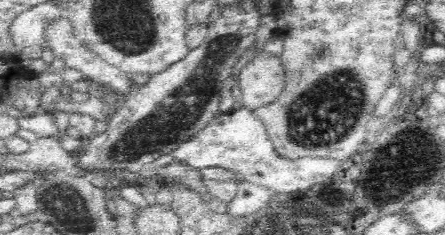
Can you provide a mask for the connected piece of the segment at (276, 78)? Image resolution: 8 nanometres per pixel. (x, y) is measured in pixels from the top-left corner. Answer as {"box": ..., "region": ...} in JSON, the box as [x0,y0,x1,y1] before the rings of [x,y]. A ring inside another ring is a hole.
{"box":[236,51,284,112],"region":[[[261,51],[243,66],[236,81],[241,88],[243,108],[253,112],[273,103],[283,91],[284,79],[281,58]]]}

